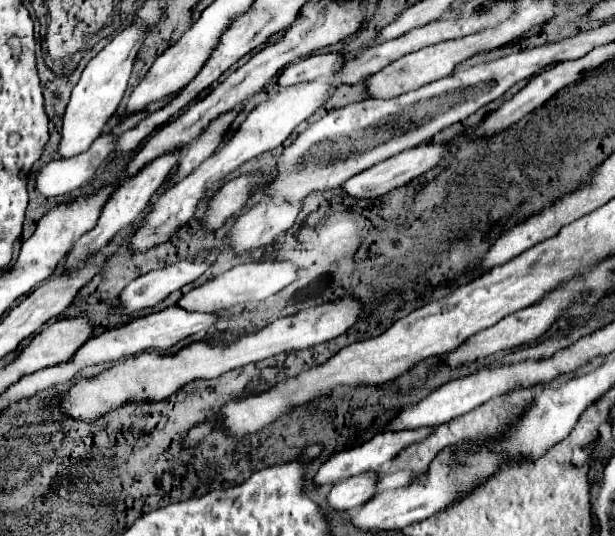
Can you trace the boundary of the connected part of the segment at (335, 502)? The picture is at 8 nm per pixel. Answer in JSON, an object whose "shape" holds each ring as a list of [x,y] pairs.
{"shape":[[[366,472],[334,484],[326,500],[332,510],[344,512],[350,508],[360,508],[364,502],[368,502],[374,494],[374,488],[376,488],[376,472]]]}

